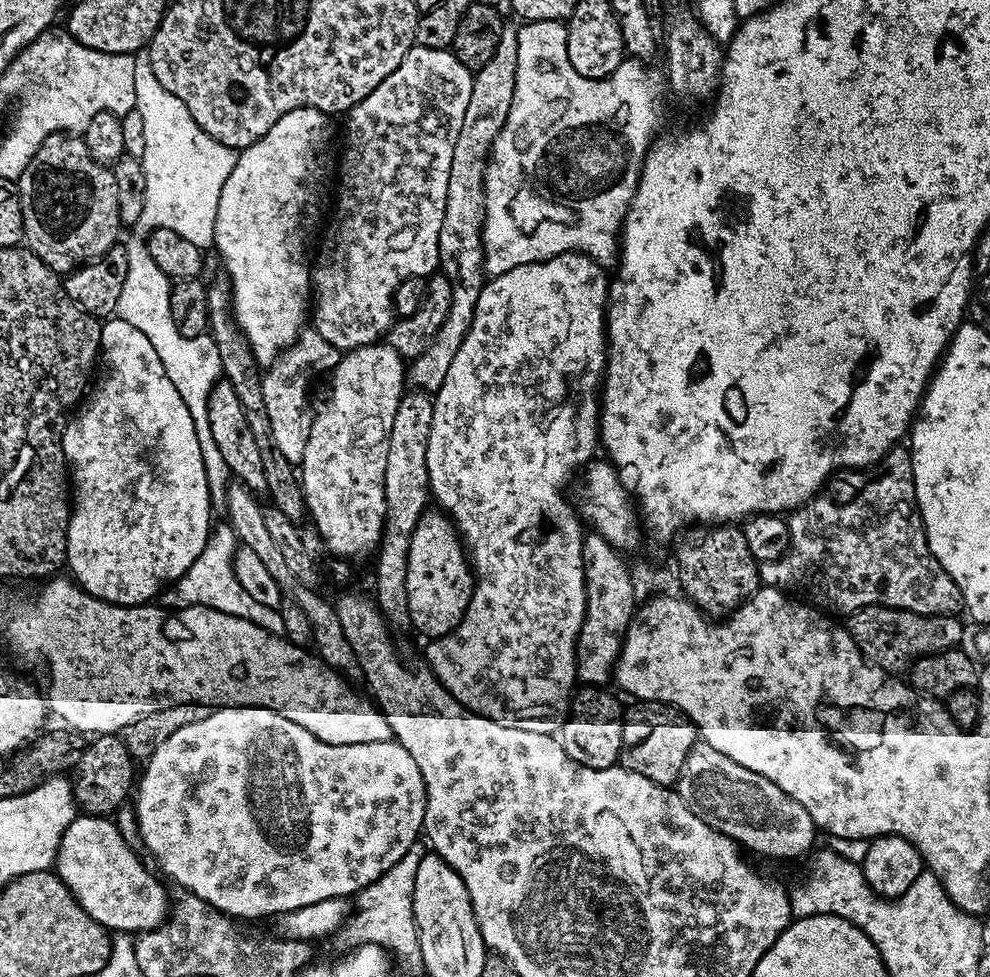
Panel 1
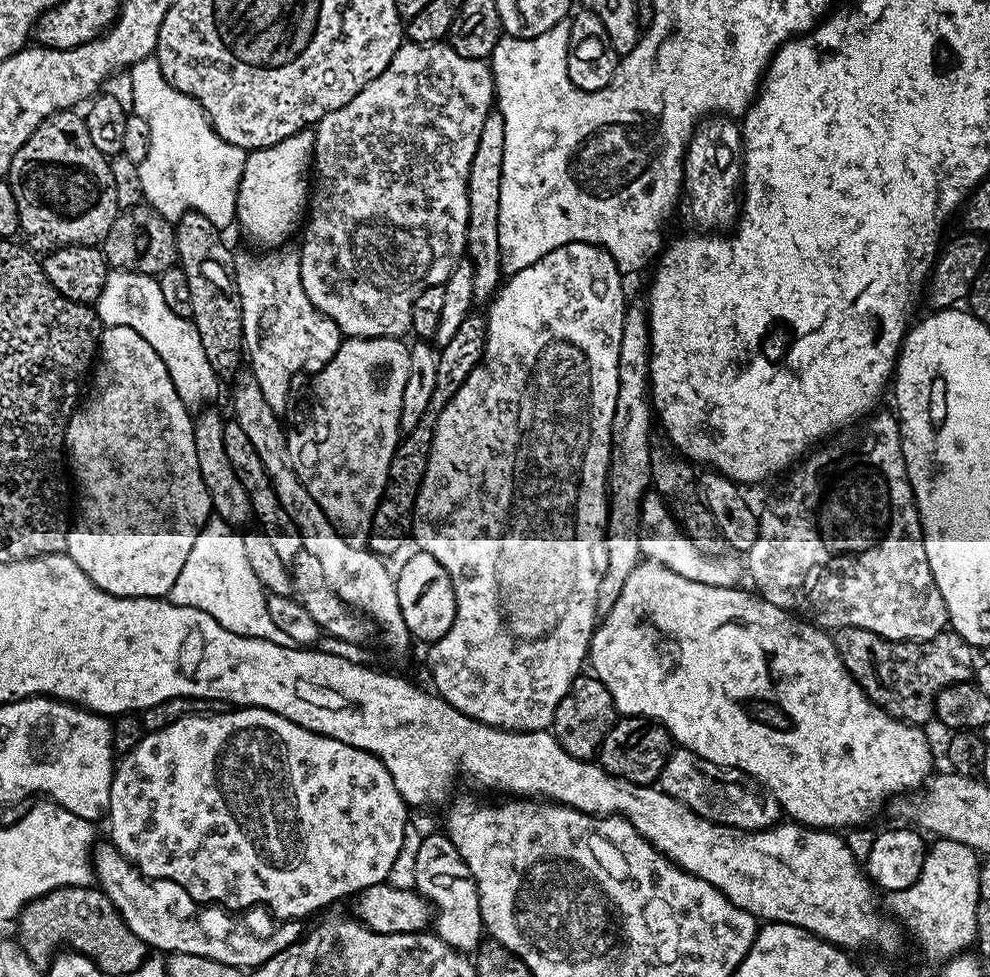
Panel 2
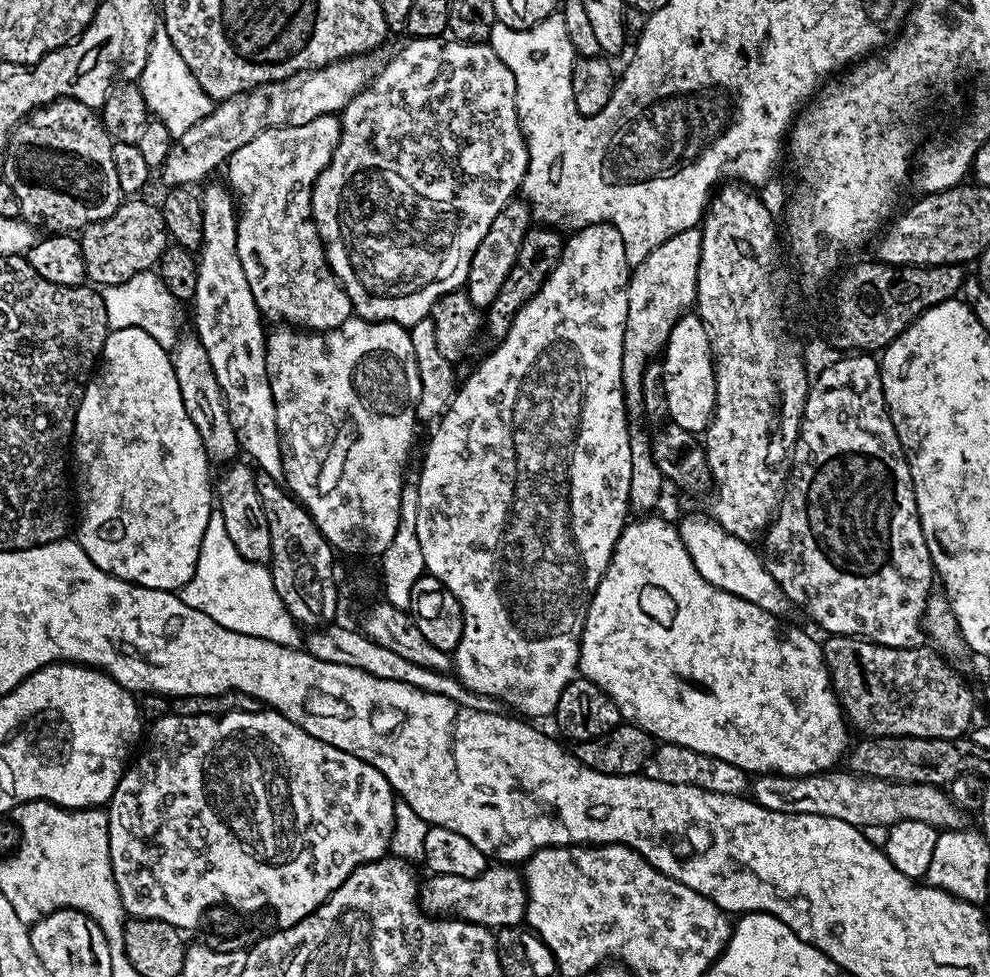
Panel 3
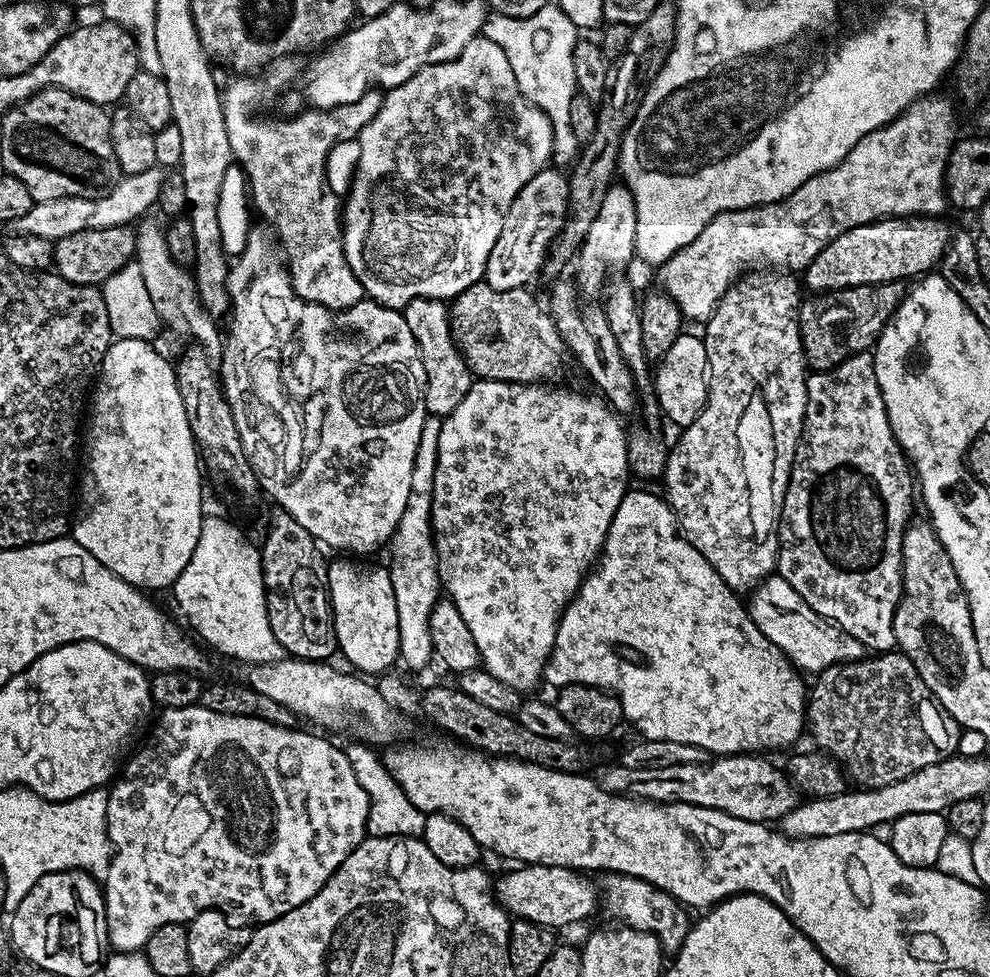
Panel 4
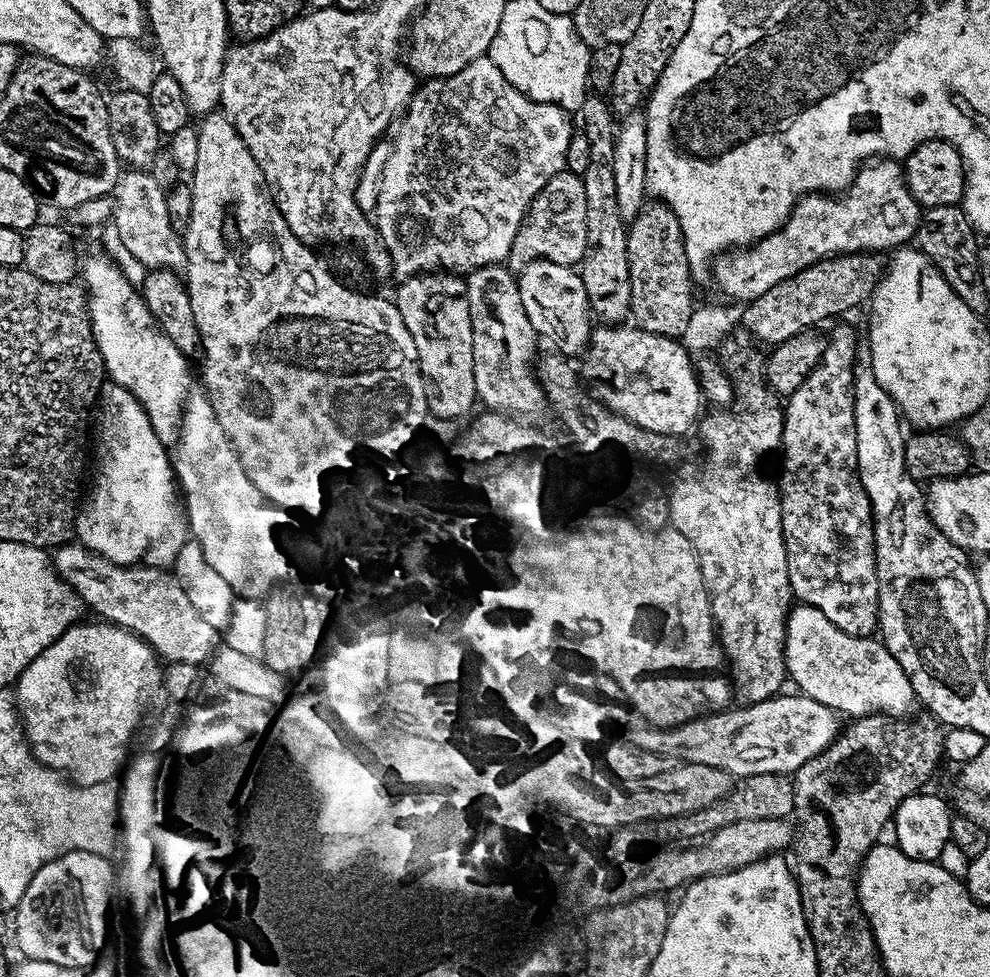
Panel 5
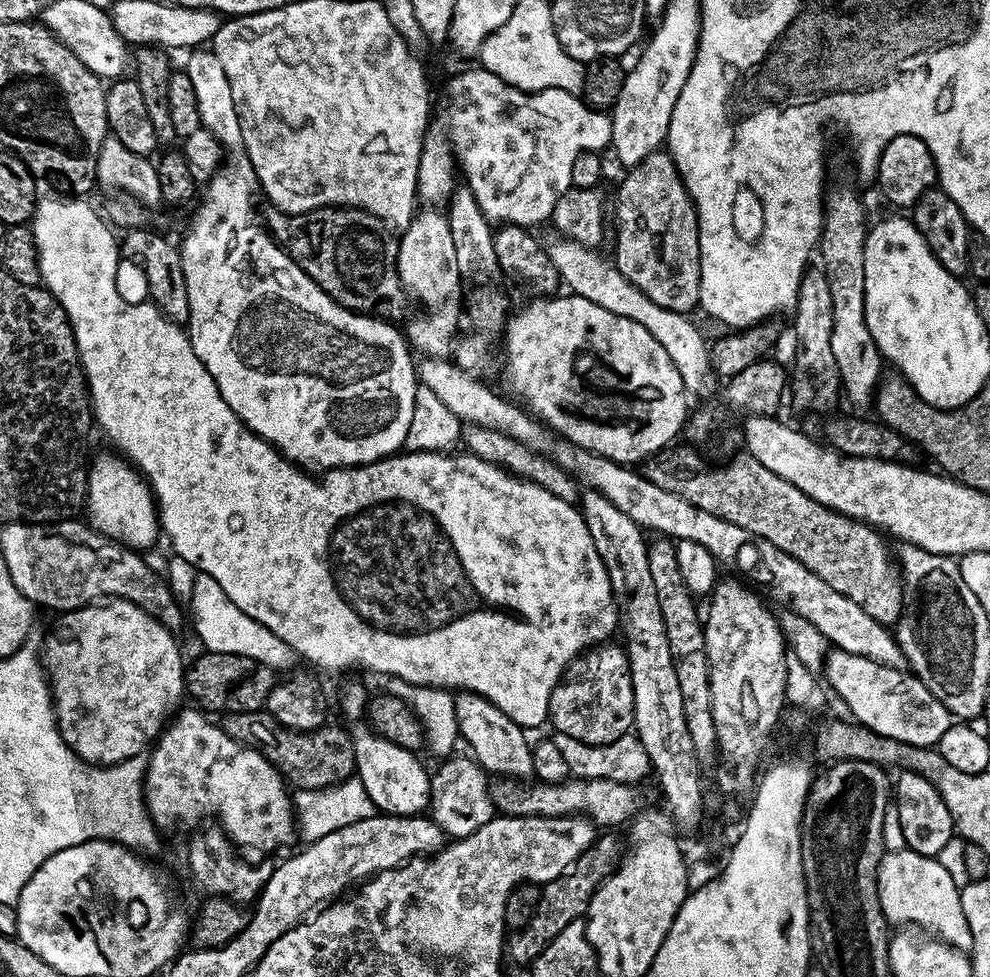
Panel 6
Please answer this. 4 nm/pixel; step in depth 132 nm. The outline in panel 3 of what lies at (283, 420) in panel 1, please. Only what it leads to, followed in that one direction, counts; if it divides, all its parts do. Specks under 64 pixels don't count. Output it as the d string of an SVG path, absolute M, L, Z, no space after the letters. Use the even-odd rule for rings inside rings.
M331 115L302 126L271 128L230 154L226 171L227 183L238 205L238 258L242 258L242 270L246 273L246 282L250 282L250 294L254 294L254 302L265 321L280 320L276 322L300 330L331 332L353 319L350 298L328 264L324 243L312 217L312 187L330 162L332 149L336 148L339 137L340 121Z

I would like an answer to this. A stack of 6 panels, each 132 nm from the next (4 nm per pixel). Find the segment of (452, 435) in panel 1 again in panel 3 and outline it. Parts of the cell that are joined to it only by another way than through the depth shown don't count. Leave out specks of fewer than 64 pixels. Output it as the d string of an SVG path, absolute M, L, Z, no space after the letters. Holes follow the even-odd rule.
M591 224L585 228L577 228L564 241L564 249L560 255L560 261L554 266L554 270L546 278L546 282L539 290L532 293L532 297L525 302L522 310L513 318L510 330L506 338L495 345L496 348L468 377L463 377L462 383L457 387L456 395L452 397L451 404L445 410L435 425L436 433L428 440L428 449L424 452L424 465L418 468L418 506L417 506L417 536L421 542L422 558L425 560L424 571L427 575L438 578L444 587L454 594L454 598L459 602L460 609L464 615L464 625L462 626L462 638L458 642L454 653L454 675L461 684L470 689L474 694L482 694L494 698L501 705L509 704L513 713L524 718L536 718L532 716L551 717L558 706L558 698L562 698L562 690L570 681L577 679L580 667L580 635L584 629L584 615L588 612L588 604L596 593L596 587L604 571L608 568L608 563L612 561L612 552L616 548L616 543L620 537L620 531L624 525L629 523L630 509L628 499L630 498L630 474L632 473L632 459L630 458L630 438L628 437L629 418L628 412L624 408L624 391L622 390L622 334L626 330L626 294L628 293L628 277L630 275L630 265L626 258L626 246L622 242L622 234L613 224Z

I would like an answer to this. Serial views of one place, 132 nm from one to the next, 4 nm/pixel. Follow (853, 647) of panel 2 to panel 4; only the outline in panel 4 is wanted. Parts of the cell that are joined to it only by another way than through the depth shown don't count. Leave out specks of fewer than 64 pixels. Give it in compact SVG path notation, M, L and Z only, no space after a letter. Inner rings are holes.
M899 650L872 654L863 660L851 660L845 664L835 664L819 672L815 680L816 685L814 685L813 688L811 685L810 691L806 696L806 720L810 725L810 732L812 728L812 740L816 743L813 745L815 745L819 751L827 752L829 756L833 756L841 768L844 769L849 781L851 781L853 785L859 786L860 788L890 786L890 782L898 782L902 778L914 774L918 770L922 770L922 766L934 766L946 758L957 755L957 753L961 751L960 735L962 735L962 729L960 723L940 707L939 702L937 702L931 690L922 682L918 670L914 666L914 662L909 656L905 656L904 653Z

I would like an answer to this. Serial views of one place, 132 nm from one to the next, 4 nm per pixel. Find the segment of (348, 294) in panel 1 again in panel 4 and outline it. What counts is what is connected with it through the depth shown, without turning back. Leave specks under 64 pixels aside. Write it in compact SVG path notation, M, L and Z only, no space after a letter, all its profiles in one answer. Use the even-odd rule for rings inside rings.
M481 34L469 42L466 50L458 54L458 58L426 66L418 70L414 78L402 82L402 86L387 89L383 93L378 114L374 114L374 118L370 118L370 122L360 132L359 144L360 157L356 160L356 173L353 174L352 185L348 188L348 200L346 196L342 204L346 262L350 262L354 278L362 282L367 299L387 308L403 310L411 300L418 298L451 301L470 286L485 279L487 258L490 257L490 250L501 233L502 222L511 202L530 179L549 167L552 160L552 124L541 108L536 107L521 94L518 82L514 78L514 70L510 70L510 58L506 58L502 46L490 42L487 36Z

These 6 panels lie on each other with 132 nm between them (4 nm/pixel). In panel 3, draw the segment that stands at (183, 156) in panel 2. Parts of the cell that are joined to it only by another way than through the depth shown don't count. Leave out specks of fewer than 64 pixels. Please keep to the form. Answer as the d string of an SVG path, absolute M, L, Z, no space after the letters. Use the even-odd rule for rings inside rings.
M157 30L154 34L146 58L146 66L138 83L149 113L155 119L162 121L174 138L186 134L190 126L194 126L212 113L214 102L208 97L206 90L198 86L198 78L194 78L190 66L182 62L182 54L174 50L174 42L170 42L170 34L162 30Z

